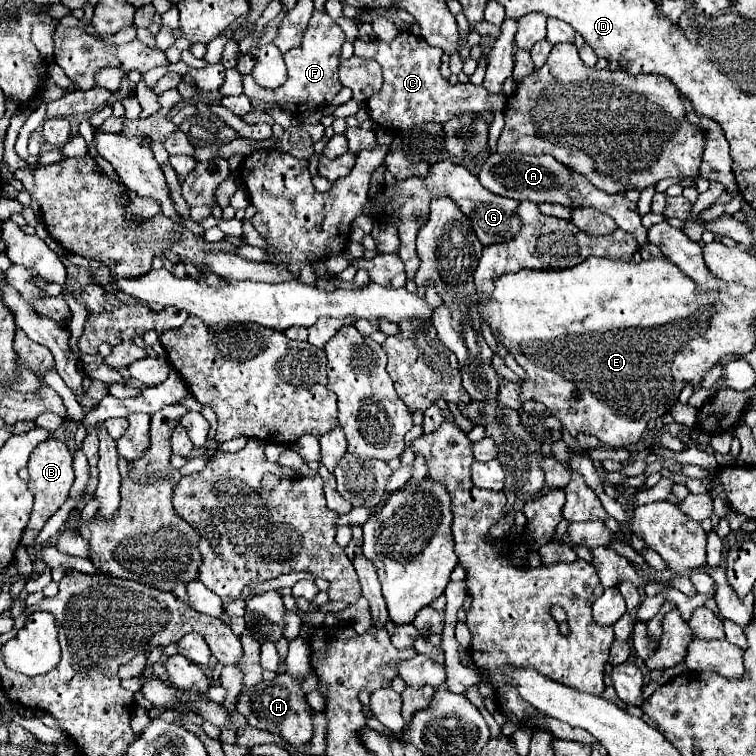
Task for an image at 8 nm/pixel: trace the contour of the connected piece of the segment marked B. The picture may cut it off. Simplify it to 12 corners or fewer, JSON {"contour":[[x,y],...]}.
{"contour":[[65,441],[37,445],[27,463],[35,505],[29,529],[43,529],[73,485]]}

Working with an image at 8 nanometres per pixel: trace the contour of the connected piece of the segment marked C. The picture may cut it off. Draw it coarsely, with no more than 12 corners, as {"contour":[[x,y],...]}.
{"contour":[[401,31],[391,43],[355,41],[383,87],[369,115],[403,131],[477,111],[503,111],[505,95],[450,85],[443,51]]}

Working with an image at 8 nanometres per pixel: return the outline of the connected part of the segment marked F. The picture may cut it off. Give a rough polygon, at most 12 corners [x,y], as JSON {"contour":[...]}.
{"contour":[[315,11],[303,43],[283,55],[279,89],[243,77],[251,111],[305,113],[343,87],[337,65],[345,35]]}

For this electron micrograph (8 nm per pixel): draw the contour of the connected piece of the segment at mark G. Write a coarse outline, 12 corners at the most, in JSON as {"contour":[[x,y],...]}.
{"contour":[[451,161],[371,201],[399,231],[407,277],[420,265],[415,237],[431,197],[451,197],[479,241],[513,239],[519,201],[487,191]]}

